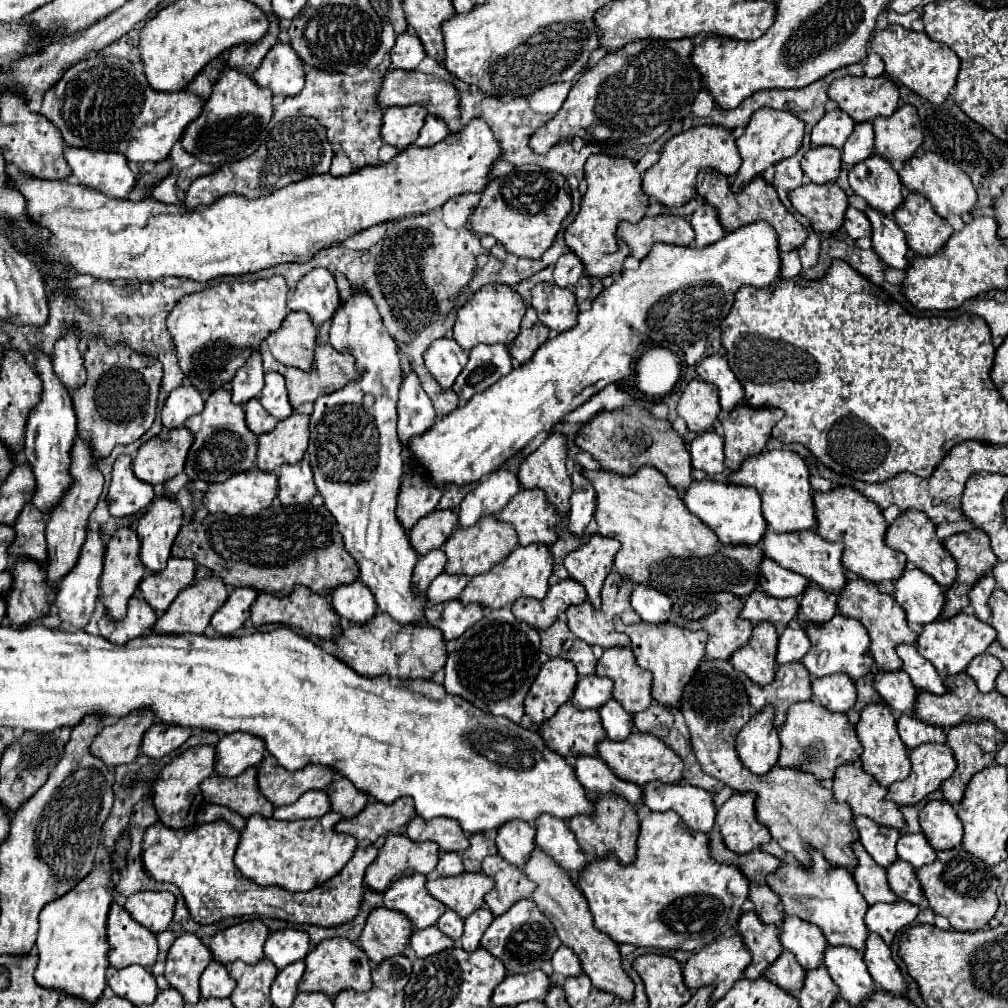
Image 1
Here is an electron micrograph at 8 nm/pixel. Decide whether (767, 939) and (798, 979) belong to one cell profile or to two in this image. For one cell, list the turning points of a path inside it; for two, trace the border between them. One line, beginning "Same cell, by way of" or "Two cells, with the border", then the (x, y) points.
Two cells, with the border (763, 976), (764, 971), (770, 965), (774, 964), (774, 961), (776, 961), (776, 959), (780, 956), (780, 953), (783, 950)

